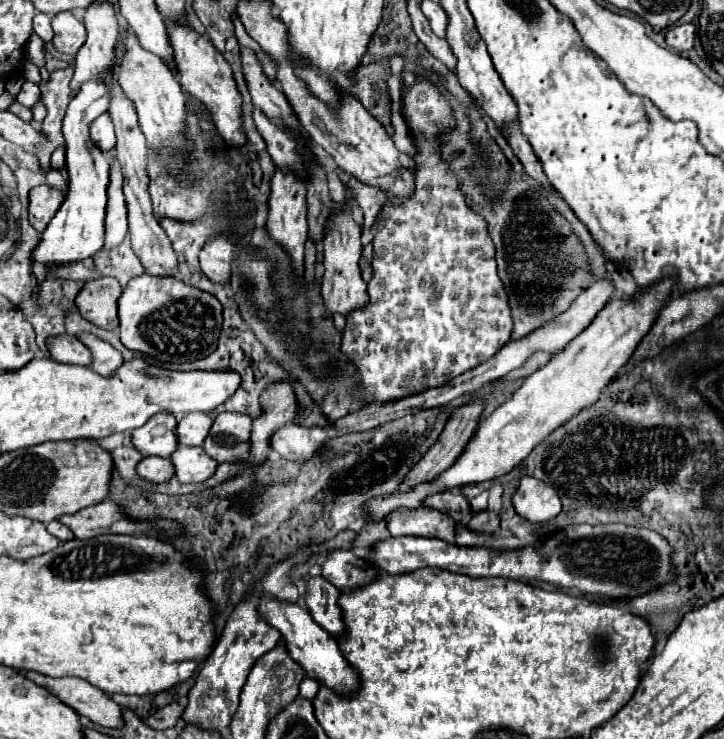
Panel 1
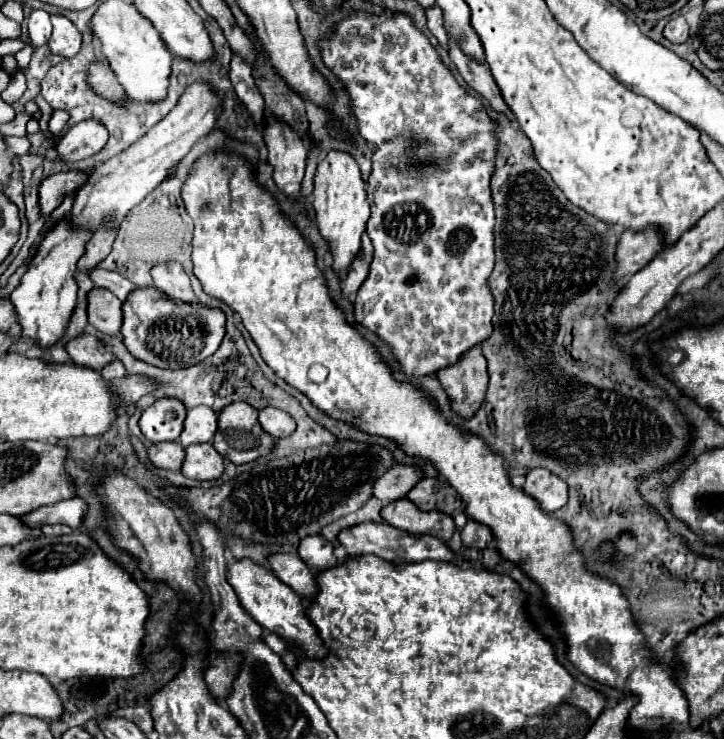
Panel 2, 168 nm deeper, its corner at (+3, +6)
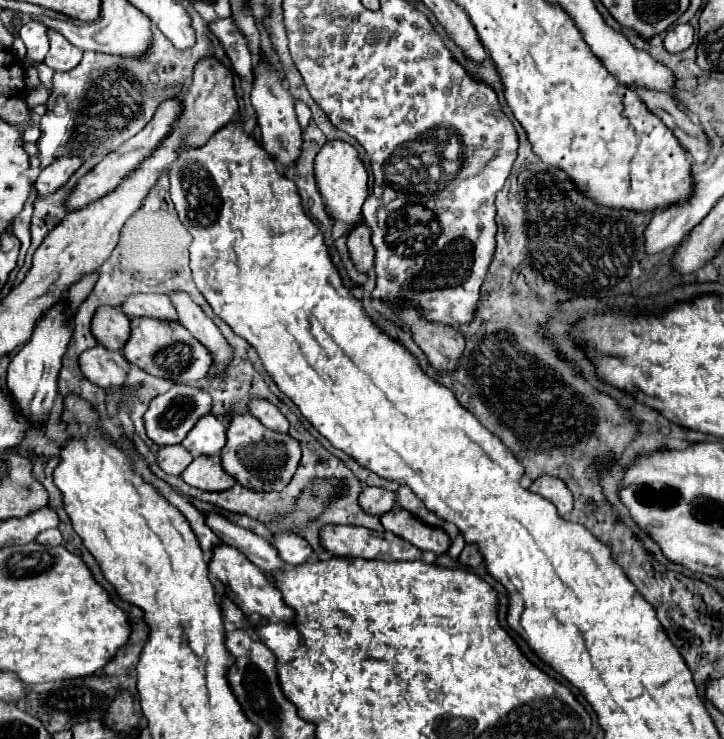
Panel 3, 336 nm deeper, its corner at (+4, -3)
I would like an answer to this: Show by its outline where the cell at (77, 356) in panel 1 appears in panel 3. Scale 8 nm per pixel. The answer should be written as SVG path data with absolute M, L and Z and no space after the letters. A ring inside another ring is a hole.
M96 345L84 351L78 363L80 363L80 371L84 373L84 377L102 389L124 385L128 361L122 357L122 353L108 351L106 347Z

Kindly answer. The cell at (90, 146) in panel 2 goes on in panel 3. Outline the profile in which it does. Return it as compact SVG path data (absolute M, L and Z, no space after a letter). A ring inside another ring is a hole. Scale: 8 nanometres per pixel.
M64 155L60 159L54 159L52 165L44 167L38 175L38 179L34 181L34 187L40 195L50 195L54 193L58 187L62 187L72 173L76 173L82 167L84 159L78 155Z

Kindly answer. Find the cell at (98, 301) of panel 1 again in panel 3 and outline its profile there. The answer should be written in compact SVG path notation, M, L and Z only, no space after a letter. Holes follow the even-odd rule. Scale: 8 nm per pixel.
M100 307L92 319L92 335L110 351L120 351L130 335L130 319L116 307Z

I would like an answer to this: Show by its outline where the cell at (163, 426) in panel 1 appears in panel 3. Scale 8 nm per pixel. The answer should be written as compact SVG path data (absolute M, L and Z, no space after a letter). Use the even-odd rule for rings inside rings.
M174 385L170 391L154 397L148 411L144 413L146 435L160 447L182 443L182 439L196 425L196 421L210 411L210 401L210 395L194 385Z

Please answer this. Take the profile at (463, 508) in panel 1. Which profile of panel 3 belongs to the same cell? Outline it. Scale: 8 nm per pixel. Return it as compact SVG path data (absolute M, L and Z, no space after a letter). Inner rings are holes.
M402 485L402 487L398 489L398 505L404 507L404 509L408 509L408 511L412 511L412 515L420 517L420 519L422 519L424 523L428 523L428 525L444 527L444 519L436 517L436 513L432 513L432 511L416 497L416 493L410 491L408 485Z

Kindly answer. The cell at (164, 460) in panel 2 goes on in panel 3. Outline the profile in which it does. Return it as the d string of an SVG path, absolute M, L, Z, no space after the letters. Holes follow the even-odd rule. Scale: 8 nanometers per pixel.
M168 445L160 447L158 451L158 465L168 475L182 475L182 471L192 463L192 455L182 445Z

